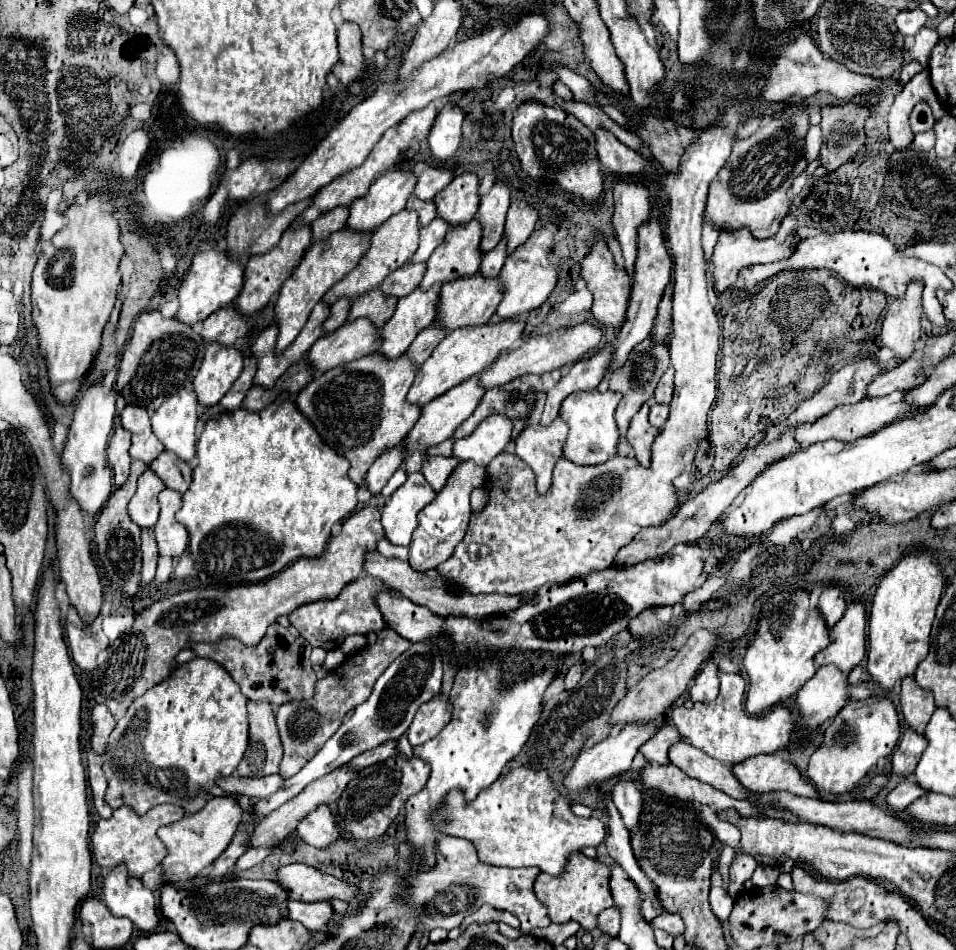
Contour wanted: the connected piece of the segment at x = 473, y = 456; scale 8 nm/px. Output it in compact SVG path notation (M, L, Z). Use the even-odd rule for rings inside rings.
M492 414L484 418L472 436L456 440L452 456L460 462L472 460L478 466L488 466L494 456L506 450L512 440L512 420Z

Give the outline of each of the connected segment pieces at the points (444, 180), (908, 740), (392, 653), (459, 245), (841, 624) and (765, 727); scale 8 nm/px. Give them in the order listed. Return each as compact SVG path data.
M418 162L414 166L414 174L418 176L418 184L414 188L416 196L422 196L422 200L432 200L436 192L440 192L452 178L454 178L454 166L442 164L432 166L428 162Z
M906 726L900 736L900 742L892 754L892 770L898 776L910 776L916 770L916 764L918 764L922 752L926 750L926 744L928 744L928 740L924 734L912 732L912 728Z
M382 628L376 634L376 642L372 646L364 646L364 650L348 656L326 678L316 682L316 696L312 696L312 700L300 700L300 702L292 700L292 704L282 704L276 710L278 734L284 748L284 756L282 756L280 772L278 772L282 778L294 776L308 760L312 760L312 756L340 728L346 714L370 696L374 682L388 668L388 664L392 664L394 658L406 652L408 646L410 642L400 638L400 634L396 634L392 628Z
M476 218L464 228L450 228L444 242L434 250L428 260L428 268L422 280L422 288L430 288L436 282L448 282L458 276L472 276L480 268L480 224Z
M856 600L846 606L844 616L834 624L834 642L816 654L816 664L836 664L842 672L850 672L866 654L866 610Z
M720 674L718 698L712 702L696 702L690 710L686 710L684 706L674 708L670 712L672 722L690 744L704 750L708 756L728 764L744 762L756 754L774 754L778 750L786 750L790 744L808 746L808 734L798 728L798 724L792 720L792 712L786 706L776 704L776 708L760 716L746 714L744 690L746 680L740 674Z

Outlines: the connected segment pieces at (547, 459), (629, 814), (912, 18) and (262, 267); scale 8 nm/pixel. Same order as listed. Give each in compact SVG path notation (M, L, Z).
M534 418L514 440L514 452L520 456L536 474L538 492L544 494L552 482L552 468L562 458L568 426L556 418L550 426L540 426Z
M636 776L632 778L620 778L614 786L612 786L612 800L618 808L618 812L622 814L622 820L626 824L626 828L636 828L638 826L638 818L642 812L642 790L640 790L640 782Z
M914 8L912 12L900 12L896 16L896 26L904 36L914 36L926 24L926 20L928 20L926 12L922 12L920 8Z
M304 224L304 228L288 228L282 234L282 240L272 250L268 250L268 254L264 252L260 256L250 258L248 264L246 264L246 272L244 272L244 288L242 288L242 292L238 294L238 298L234 302L236 308L240 312L244 312L246 316L252 316L258 310L262 310L270 302L272 294L276 294L280 290L284 280L288 276L292 276L294 268L298 266L300 258L310 248L310 244L312 244L312 228L308 224Z

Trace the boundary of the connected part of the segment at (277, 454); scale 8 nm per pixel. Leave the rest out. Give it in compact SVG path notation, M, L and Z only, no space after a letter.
M282 392L274 404L260 412L238 408L236 412L224 412L220 420L208 420L196 450L198 466L194 468L190 488L182 496L184 500L176 512L176 520L190 532L190 554L198 564L202 584L232 588L260 582L298 558L320 556L332 526L352 514L358 504L358 486L348 478L348 460L320 440L288 392Z

